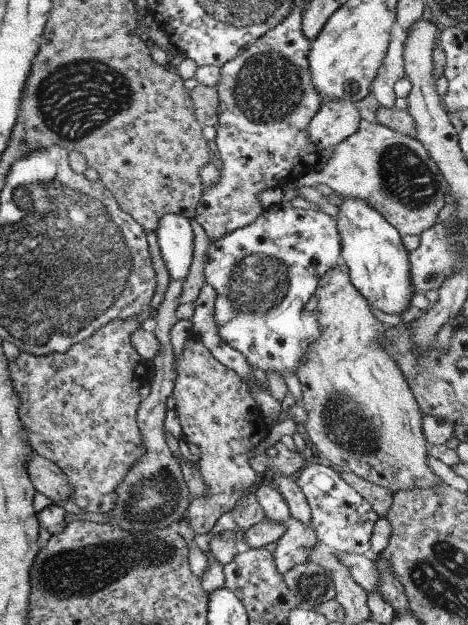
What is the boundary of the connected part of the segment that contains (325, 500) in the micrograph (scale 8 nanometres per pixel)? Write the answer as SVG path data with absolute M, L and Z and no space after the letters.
M312 464L302 468L296 485L304 494L311 509L311 528L315 531L319 544L328 545L336 551L336 555L362 555L371 550L373 527L379 516L352 486L348 486L342 480L339 472L334 472L332 468L322 464Z

